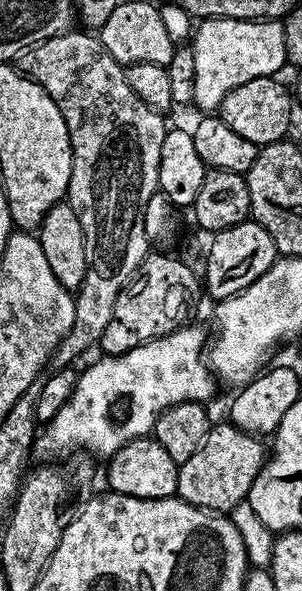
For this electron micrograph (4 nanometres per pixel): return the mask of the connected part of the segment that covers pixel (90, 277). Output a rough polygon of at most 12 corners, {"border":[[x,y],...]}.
{"border":[[99,37],[18,56],[66,121],[66,199],[86,233],[74,325],[50,360],[99,344],[150,244],[165,116]]}

